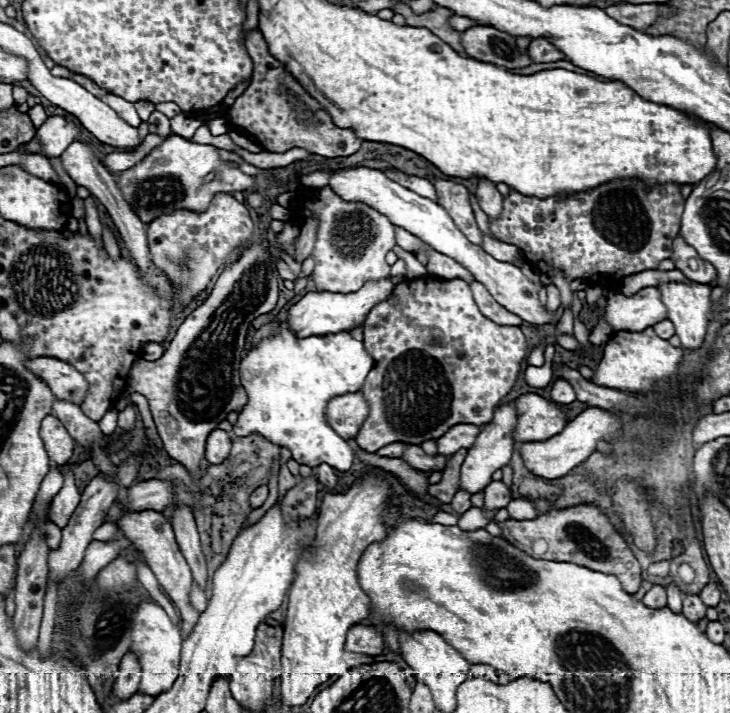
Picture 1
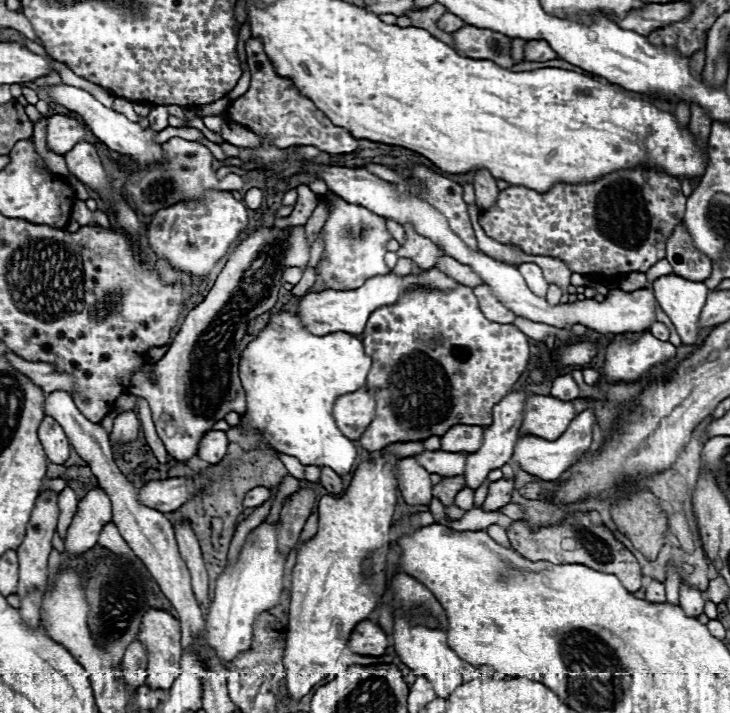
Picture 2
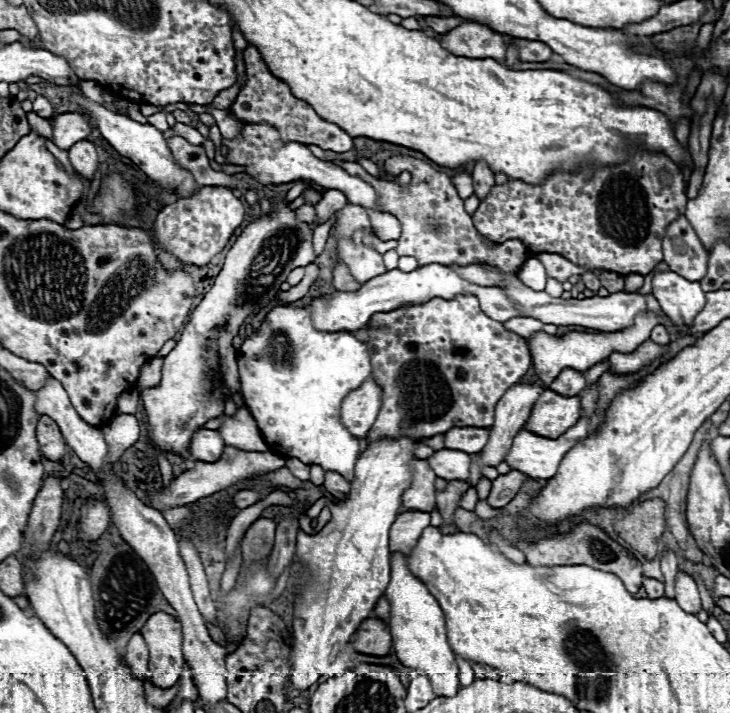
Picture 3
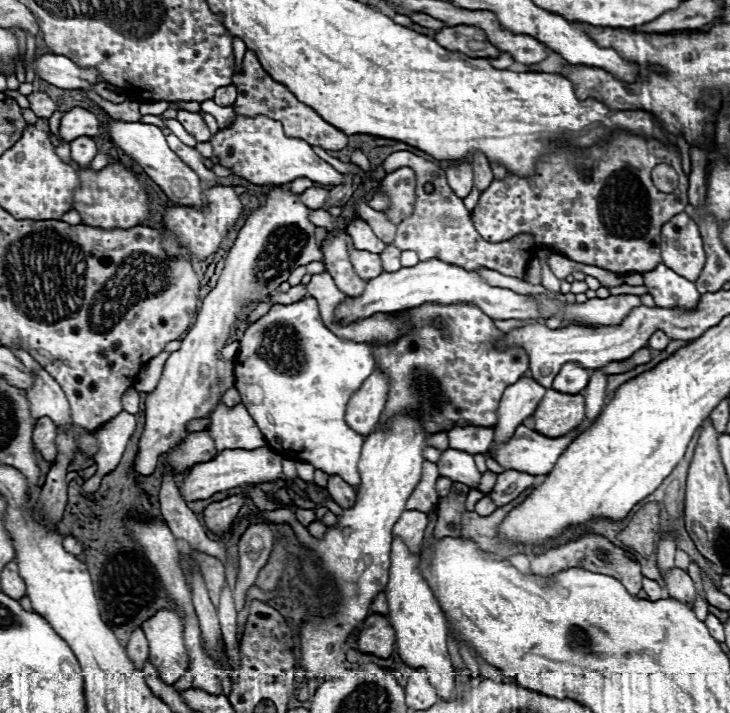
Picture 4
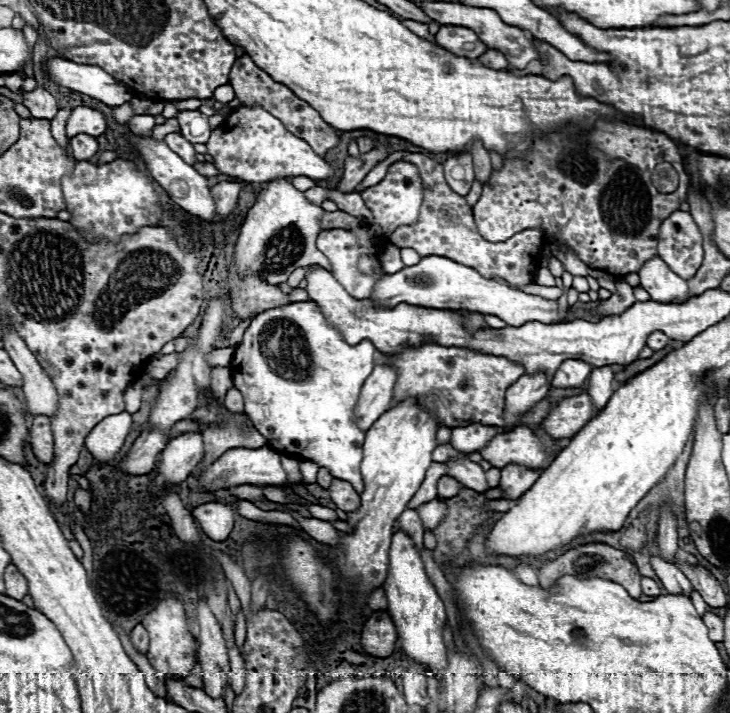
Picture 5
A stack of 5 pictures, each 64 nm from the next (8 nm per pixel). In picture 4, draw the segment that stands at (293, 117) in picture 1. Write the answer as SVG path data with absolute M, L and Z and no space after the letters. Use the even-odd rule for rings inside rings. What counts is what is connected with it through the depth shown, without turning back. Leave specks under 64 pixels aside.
M250 50L246 52L246 56L242 60L242 74L234 74L232 84L238 90L238 98L234 102L236 114L266 114L268 118L280 120L282 126L284 126L284 132L288 136L302 138L310 146L318 146L322 150L342 150L342 148L346 148L346 144L348 144L346 134L340 132L338 128L330 126L328 122L324 122L310 106L296 100L296 96L284 84L272 80L266 74L266 70L260 66L254 52L250 52Z

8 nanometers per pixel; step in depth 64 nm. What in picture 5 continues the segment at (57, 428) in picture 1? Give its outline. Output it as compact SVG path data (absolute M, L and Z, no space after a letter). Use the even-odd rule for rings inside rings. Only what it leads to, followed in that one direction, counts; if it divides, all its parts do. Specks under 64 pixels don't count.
M36 416L30 426L30 446L36 454L36 458L44 464L50 464L54 458L54 440L50 430L50 418L48 416Z

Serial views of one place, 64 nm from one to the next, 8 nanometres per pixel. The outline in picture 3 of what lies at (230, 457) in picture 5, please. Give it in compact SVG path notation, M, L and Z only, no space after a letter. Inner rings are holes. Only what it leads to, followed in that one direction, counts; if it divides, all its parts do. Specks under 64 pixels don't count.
M240 450L234 460L224 460L224 456L216 462L196 462L196 466L192 470L186 470L182 476L178 476L170 488L164 492L160 490L158 494L154 494L150 498L150 502L154 504L156 510L166 510L170 506L180 506L180 504L192 504L200 498L208 498L240 480L246 480L250 476L258 476L258 474L268 474L268 472L274 472L278 468L284 466L284 458L278 458L276 454L272 452L246 452L246 450Z

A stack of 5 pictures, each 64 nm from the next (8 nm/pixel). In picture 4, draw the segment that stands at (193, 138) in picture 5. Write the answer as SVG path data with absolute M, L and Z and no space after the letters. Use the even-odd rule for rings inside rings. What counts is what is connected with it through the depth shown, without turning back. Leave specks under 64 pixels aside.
M178 110L178 118L176 118L184 130L188 134L192 134L198 142L208 142L210 140L210 130L206 126L206 122L202 120L202 116L198 112L188 112L188 110Z

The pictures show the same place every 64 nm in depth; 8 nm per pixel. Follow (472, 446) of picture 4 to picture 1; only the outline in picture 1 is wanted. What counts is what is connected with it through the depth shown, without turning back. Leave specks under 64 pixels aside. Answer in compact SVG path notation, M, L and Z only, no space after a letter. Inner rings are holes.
M452 426L442 438L438 438L438 454L452 456L460 448L470 450L480 434L478 426Z

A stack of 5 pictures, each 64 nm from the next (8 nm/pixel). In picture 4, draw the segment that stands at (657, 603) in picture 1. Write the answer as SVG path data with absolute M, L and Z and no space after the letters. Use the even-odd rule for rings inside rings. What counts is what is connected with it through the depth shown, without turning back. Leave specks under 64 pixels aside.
M644 578L644 592L646 592L652 600L662 598L662 586L660 586L656 580L650 580L650 578Z

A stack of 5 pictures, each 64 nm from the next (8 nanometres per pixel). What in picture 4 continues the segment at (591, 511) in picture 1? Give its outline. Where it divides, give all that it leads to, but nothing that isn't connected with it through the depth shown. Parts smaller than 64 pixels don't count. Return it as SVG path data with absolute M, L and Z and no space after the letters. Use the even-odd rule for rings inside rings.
M596 534L582 536L580 540L572 540L566 546L548 548L538 556L530 556L530 562L532 562L532 572L536 576L552 576L552 574L558 574L558 572L568 570L568 568L586 568L590 572L606 574L606 576L612 576L612 578L620 580L626 586L626 590L634 596L642 590L642 578L644 576L640 574L640 564L630 560L622 548L610 544L606 538L596 536Z

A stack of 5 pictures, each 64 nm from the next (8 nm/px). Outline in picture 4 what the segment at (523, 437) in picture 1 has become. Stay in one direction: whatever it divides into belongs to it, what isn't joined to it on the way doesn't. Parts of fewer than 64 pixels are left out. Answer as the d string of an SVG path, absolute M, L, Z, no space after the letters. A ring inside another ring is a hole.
M550 388L534 412L534 430L548 438L576 430L586 420L584 402L582 394L562 394Z

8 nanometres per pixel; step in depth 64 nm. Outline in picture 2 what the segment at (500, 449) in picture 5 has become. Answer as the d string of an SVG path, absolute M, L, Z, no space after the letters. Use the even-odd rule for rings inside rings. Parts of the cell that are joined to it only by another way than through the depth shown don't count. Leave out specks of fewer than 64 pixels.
M584 410L580 412L574 422L568 426L568 430L558 438L558 440L544 440L538 436L520 436L516 440L514 446L514 454L512 460L528 474L540 478L540 480L558 480L564 470L568 470L568 466L576 460L578 452L584 452L590 448L592 444L592 424L596 422L596 416L592 410Z

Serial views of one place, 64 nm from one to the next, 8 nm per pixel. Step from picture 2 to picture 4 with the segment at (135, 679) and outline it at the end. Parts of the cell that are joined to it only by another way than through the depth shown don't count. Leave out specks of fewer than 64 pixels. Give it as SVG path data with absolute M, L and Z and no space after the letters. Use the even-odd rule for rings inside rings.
M136 628L136 630L132 632L126 650L128 650L128 656L130 656L130 660L134 662L134 666L136 666L138 670L142 670L144 662L148 660L148 640L146 640L146 636L144 636L144 632L142 632L140 628Z

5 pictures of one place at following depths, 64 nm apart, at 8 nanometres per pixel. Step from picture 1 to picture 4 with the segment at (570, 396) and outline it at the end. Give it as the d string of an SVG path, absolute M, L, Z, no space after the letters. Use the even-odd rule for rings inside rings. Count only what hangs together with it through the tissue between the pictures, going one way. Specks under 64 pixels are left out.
M568 362L562 366L562 370L558 372L558 376L554 378L552 388L564 394L578 394L586 388L590 378L590 372L586 368L582 368L576 362Z

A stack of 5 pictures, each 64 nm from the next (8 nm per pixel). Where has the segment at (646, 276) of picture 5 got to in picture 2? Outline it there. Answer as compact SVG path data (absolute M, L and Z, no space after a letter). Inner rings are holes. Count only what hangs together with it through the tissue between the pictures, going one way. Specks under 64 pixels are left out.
M666 274L654 280L654 296L662 310L670 316L684 344L696 344L698 318L706 304L708 288L702 282L692 282L676 274Z

